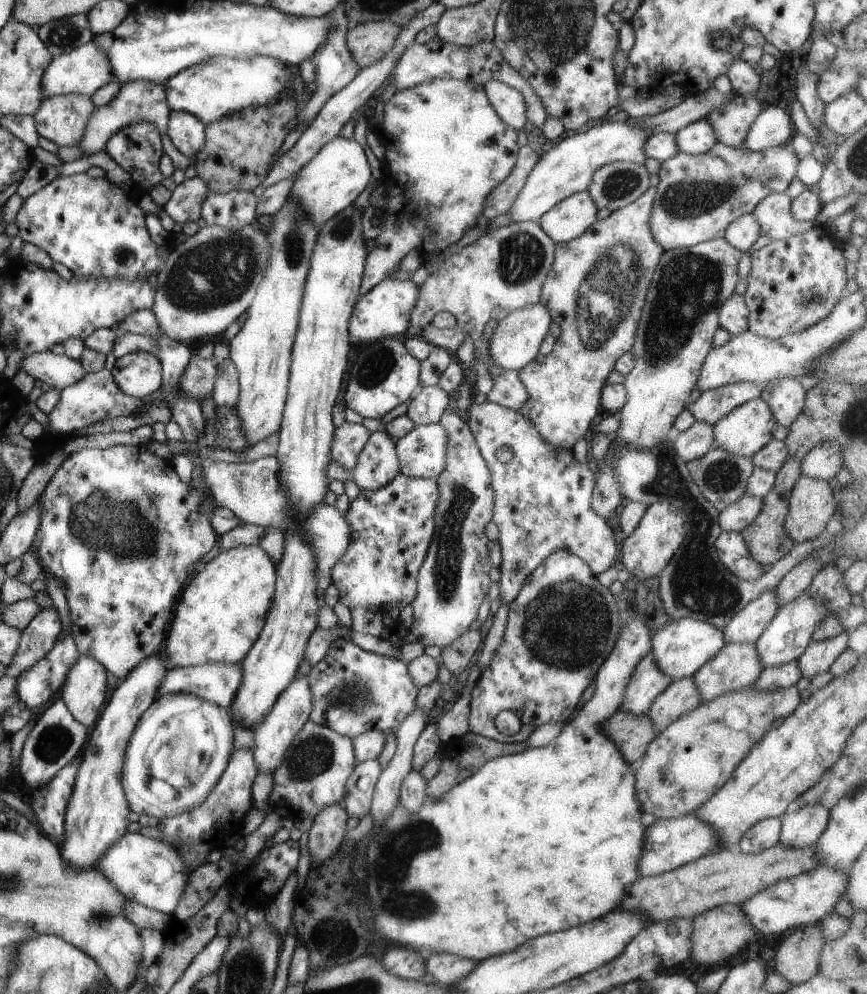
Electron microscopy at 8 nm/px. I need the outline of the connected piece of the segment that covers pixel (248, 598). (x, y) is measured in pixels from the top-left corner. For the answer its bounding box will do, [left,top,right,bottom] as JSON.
[162,544,277,666]

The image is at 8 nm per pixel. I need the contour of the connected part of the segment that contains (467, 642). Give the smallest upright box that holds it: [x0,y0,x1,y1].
[441,629,482,675]

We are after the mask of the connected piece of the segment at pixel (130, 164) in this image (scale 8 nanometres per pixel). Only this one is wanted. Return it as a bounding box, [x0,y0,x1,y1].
[105,122,165,193]

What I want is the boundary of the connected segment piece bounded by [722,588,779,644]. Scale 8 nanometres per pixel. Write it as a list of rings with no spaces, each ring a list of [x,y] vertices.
[[[776,588],[760,594],[758,598],[748,602],[740,612],[737,612],[728,622],[728,626],[722,629],[726,643],[755,643],[778,610]]]

